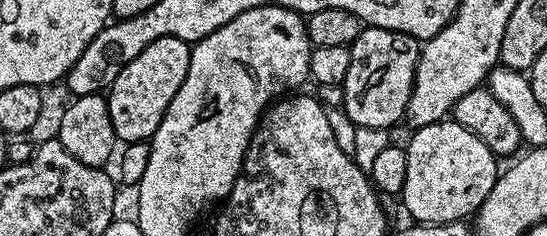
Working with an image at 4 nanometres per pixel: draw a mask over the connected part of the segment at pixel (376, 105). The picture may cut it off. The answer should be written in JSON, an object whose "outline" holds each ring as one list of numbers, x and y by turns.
{"outline":[[382,27,361,28,358,39,350,47,350,71,346,71,346,79,342,86,342,92,344,92,342,108,356,126,388,131,392,129,391,125,405,120,410,95,414,91,414,75,418,67,421,48,421,42,405,33,390,31]]}

